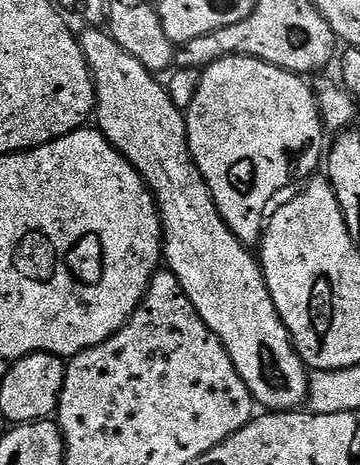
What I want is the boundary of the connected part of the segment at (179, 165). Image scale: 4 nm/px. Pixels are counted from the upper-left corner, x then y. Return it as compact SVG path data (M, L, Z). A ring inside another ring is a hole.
M86 32L83 36L80 36L80 43L82 45L82 54L86 58L86 63L90 65L90 75L94 78L94 86L96 89L96 127L115 148L119 149L123 156L129 160L131 166L142 175L143 180L146 181L155 201L156 207L160 213L160 219L164 229L164 260L167 264L169 271L174 273L174 276L180 282L180 286L186 291L186 296L192 302L192 306L200 314L200 318L210 329L217 334L222 340L222 344L228 350L228 354L232 358L232 366L236 366L236 374L240 374L240 378L248 386L248 390L254 396L255 401L259 405L262 404L263 409L266 410L294 410L299 407L298 404L307 399L308 396L308 369L302 360L298 356L298 352L294 349L294 342L290 339L290 331L284 326L284 322L280 318L280 314L276 310L276 306L272 302L270 297L270 291L266 285L266 279L262 276L262 265L254 256L249 252L247 245L243 241L239 240L237 236L223 220L222 215L218 212L217 206L214 204L214 199L210 193L210 188L206 185L202 175L198 173L198 167L194 164L194 160L190 156L190 143L186 141L186 118L183 109L176 103L175 97L170 96L157 84L155 73L149 72L141 62L137 60L135 56L131 54L127 48L123 48L113 35L102 32Z

